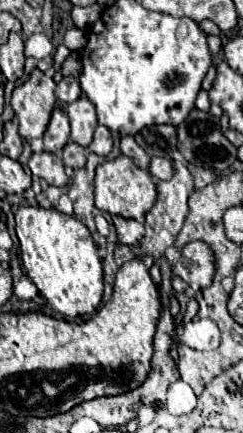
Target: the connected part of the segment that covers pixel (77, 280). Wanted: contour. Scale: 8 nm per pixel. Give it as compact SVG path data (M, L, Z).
M24 206L16 212L16 234L24 272L50 306L68 320L94 314L100 306L104 286L98 248L88 228L74 216L66 216L56 208Z

